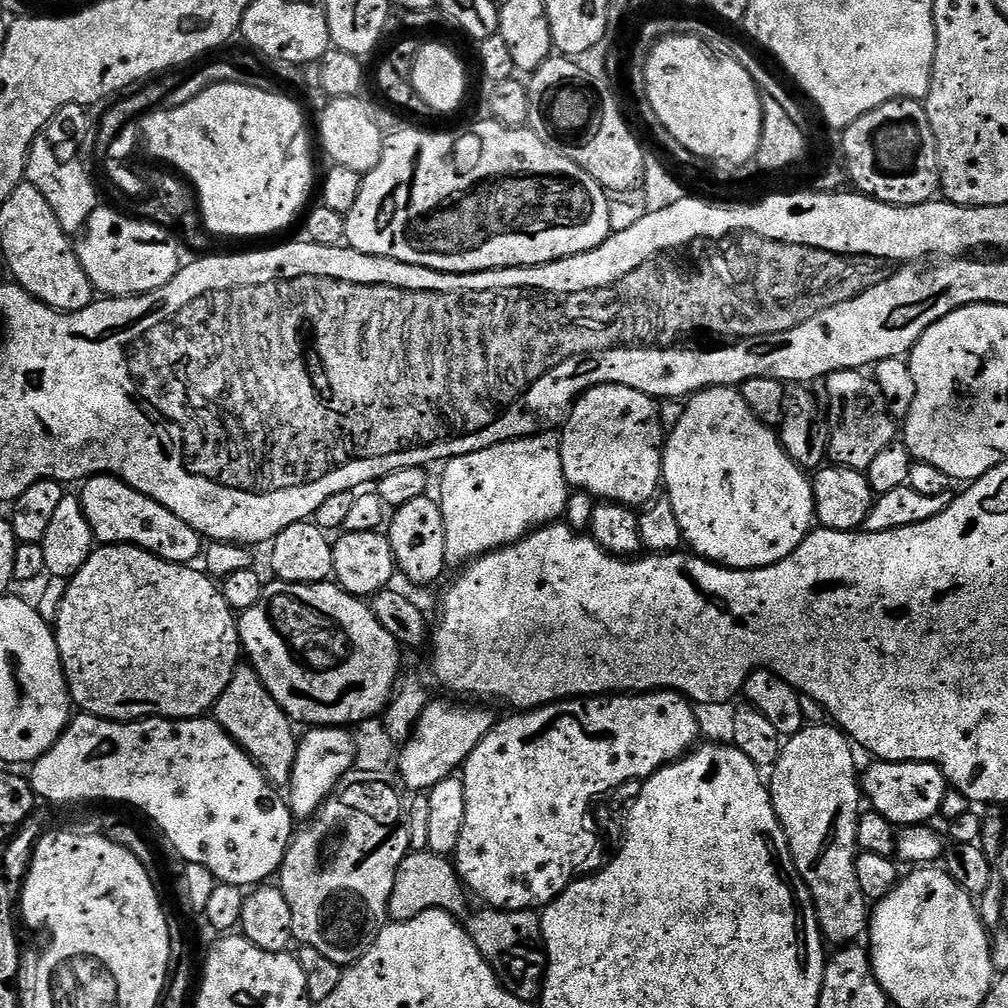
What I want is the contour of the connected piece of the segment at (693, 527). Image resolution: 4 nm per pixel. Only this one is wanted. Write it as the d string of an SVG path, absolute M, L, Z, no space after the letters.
M735 387L705 388L704 391L695 393L687 401L684 413L675 417L670 431L662 444L662 484L668 493L666 499L672 505L674 518L678 518L678 526L684 535L684 544L702 560L711 560L713 564L723 564L725 568L765 568L791 552L808 537L813 531L816 520L816 503L813 500L812 480L807 476L805 469L795 464L787 454L787 450L780 445L777 433L764 421L758 419L750 410L750 406L740 395Z

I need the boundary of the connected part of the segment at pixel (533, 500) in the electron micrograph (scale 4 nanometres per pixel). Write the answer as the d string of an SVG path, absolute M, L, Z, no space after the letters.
M552 434L507 440L504 444L495 444L465 456L453 456L443 465L444 477L440 480L438 503L442 510L449 565L463 565L498 548L506 548L527 536L529 532L559 521L565 515L570 486L562 470L559 439L555 435L548 435Z

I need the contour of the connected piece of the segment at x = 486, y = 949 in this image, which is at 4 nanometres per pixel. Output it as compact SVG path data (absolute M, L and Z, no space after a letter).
M481 907L481 912L466 920L468 937L478 946L482 958L500 977L500 983L521 998L536 998L544 983L548 955L544 952L544 935L535 911L502 912L499 908Z

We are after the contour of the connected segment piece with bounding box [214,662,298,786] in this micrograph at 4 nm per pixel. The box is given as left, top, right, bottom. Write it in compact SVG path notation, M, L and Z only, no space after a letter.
M241 663L234 670L230 686L226 686L216 700L214 718L225 734L234 738L240 749L261 768L273 786L287 785L292 779L298 736L292 733L293 721L281 710L278 702L274 702L270 690L266 690L251 664Z

